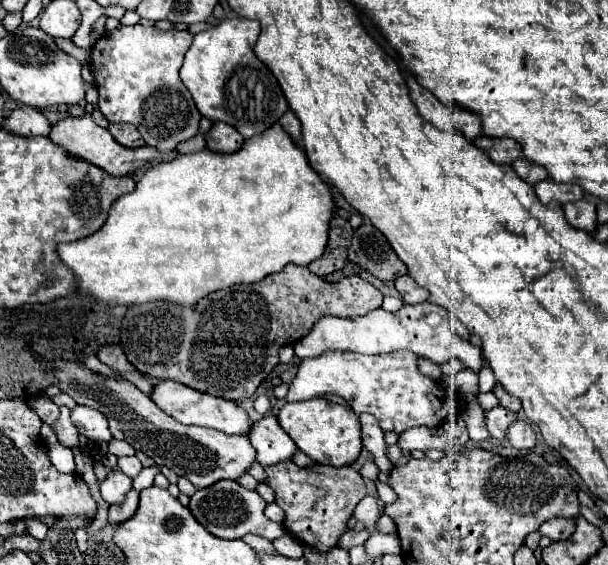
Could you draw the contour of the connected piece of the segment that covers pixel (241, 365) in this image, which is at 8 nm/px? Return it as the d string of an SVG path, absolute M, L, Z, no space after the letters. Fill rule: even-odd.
M286 265L280 273L272 273L258 283L234 285L228 289L214 291L200 299L196 307L172 305L170 301L142 303L128 307L122 327L120 327L120 347L126 359L144 375L152 379L172 379L188 385L196 391L222 397L234 403L254 395L258 385L270 375L270 371L280 363L278 349L284 345L294 345L304 337L312 325L324 317L346 317L356 319L382 305L382 293L360 277L344 277L338 283L328 283L322 277L308 271L308 267Z

